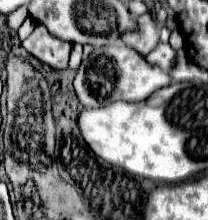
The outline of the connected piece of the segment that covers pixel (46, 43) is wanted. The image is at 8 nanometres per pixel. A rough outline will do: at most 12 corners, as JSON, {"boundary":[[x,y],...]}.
{"boundary":[[43,25],[21,43],[41,63],[67,69],[71,43],[49,37]]}

